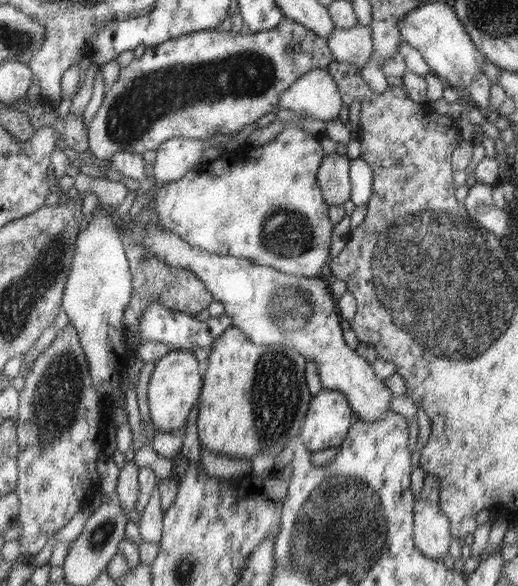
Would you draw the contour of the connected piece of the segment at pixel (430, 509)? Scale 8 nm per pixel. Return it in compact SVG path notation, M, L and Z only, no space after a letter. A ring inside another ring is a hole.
M424 491L416 497L414 503L413 541L422 554L432 560L440 560L446 555L450 543L450 527L448 516L442 513L436 503L430 503ZM424 495L424 499L420 497Z

